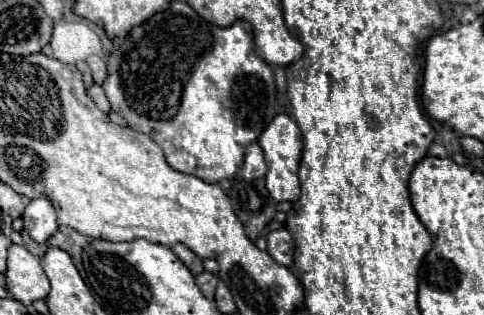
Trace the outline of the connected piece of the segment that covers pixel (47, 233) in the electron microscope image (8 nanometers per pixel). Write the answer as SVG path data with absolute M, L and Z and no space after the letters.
M48 198L30 200L26 204L26 210L24 210L22 218L24 218L24 230L36 242L46 242L58 230L56 210L48 202Z

